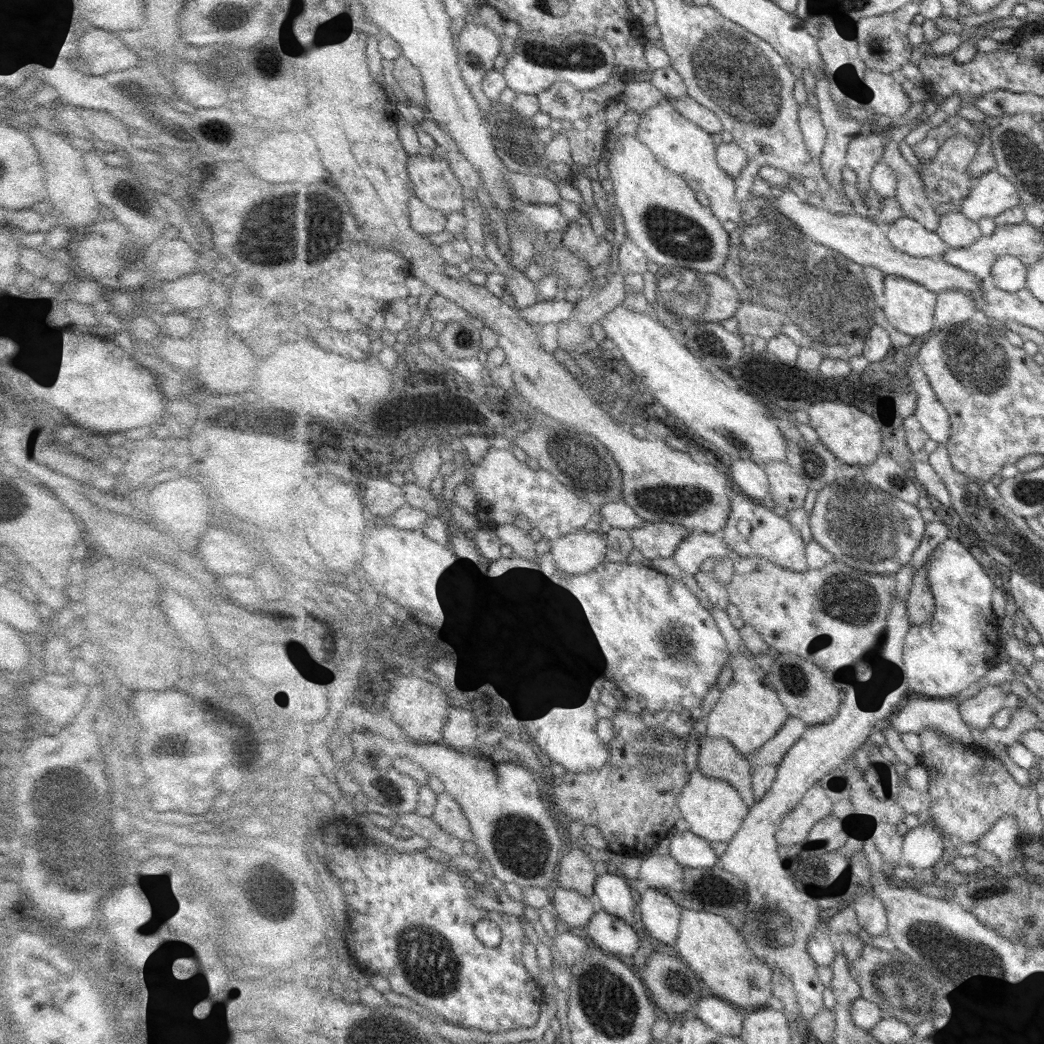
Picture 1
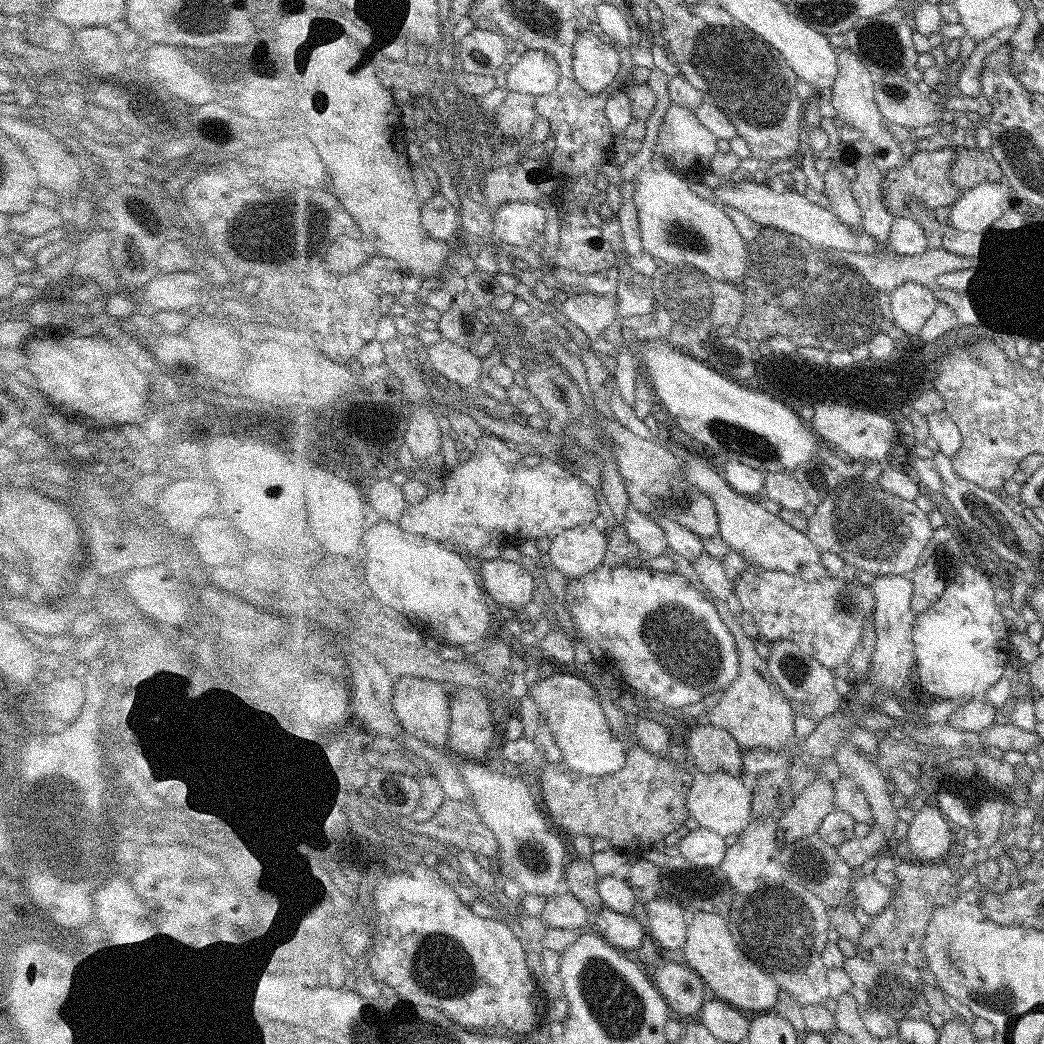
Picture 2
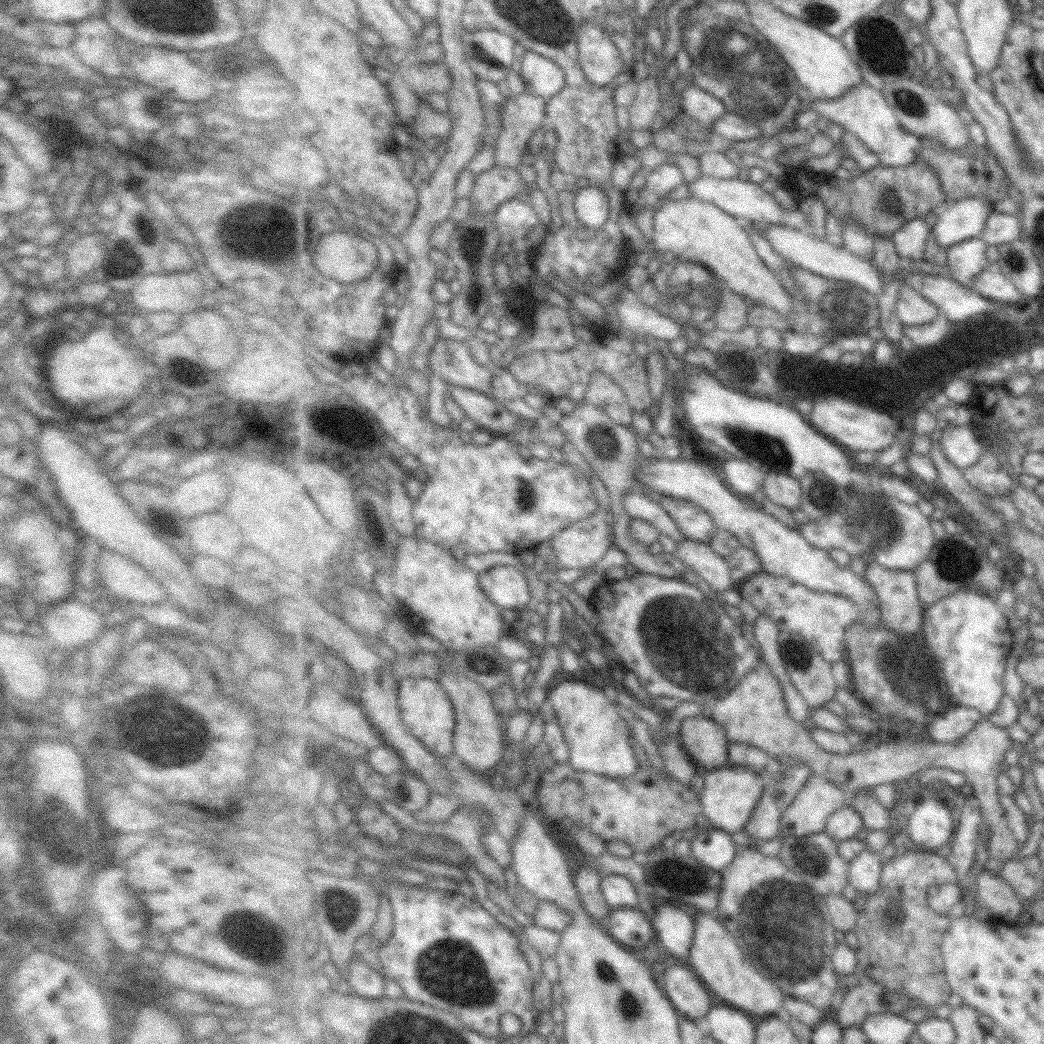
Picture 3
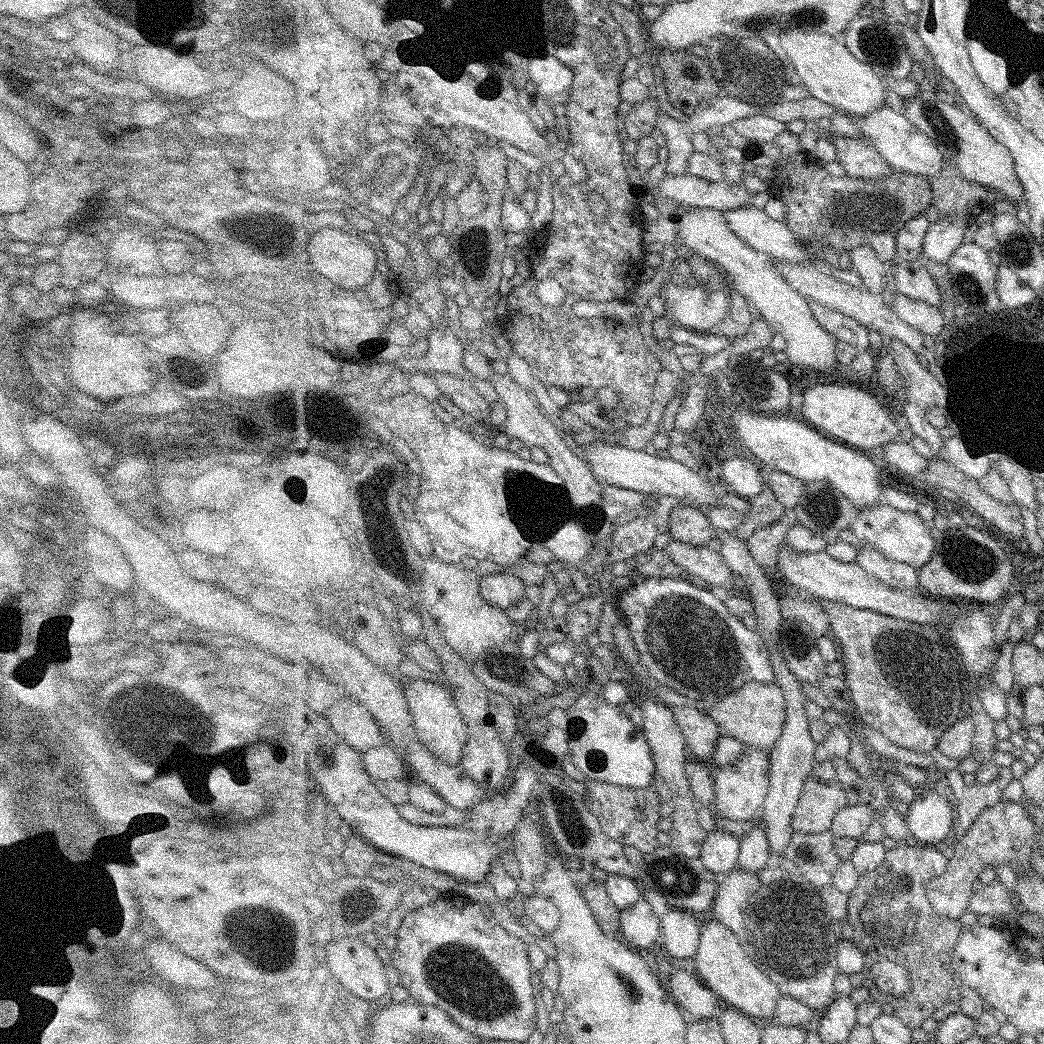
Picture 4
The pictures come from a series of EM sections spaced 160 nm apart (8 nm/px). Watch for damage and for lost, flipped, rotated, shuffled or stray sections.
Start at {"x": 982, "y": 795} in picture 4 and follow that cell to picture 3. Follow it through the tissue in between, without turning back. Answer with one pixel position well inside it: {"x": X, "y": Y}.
{"x": 964, "y": 851}

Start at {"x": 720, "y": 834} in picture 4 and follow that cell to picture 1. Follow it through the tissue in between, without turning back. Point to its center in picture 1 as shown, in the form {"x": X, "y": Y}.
{"x": 692, "y": 850}

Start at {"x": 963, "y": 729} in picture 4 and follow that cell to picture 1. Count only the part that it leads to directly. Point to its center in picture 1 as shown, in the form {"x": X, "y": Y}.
{"x": 978, "y": 712}

